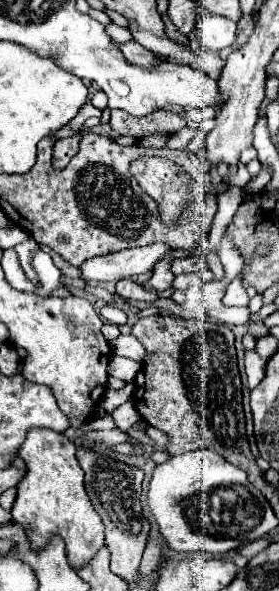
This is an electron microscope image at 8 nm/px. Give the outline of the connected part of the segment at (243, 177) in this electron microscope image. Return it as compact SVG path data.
M241 162L238 163L238 171L234 175L228 175L228 183L230 185L236 185L238 187L243 187L248 183L250 179L249 172L246 165Z

